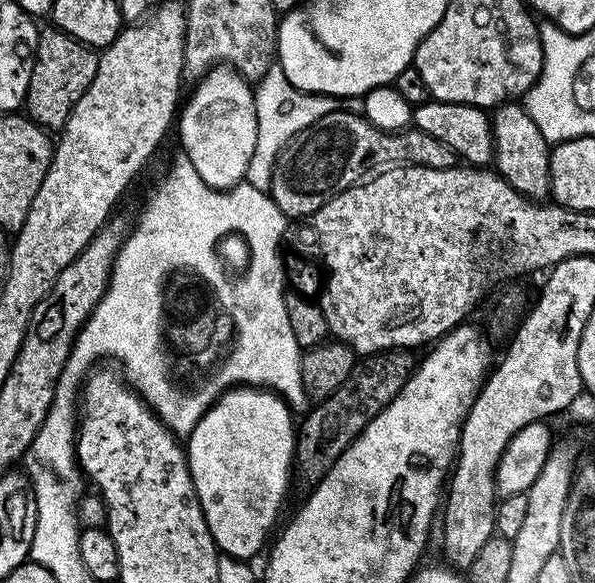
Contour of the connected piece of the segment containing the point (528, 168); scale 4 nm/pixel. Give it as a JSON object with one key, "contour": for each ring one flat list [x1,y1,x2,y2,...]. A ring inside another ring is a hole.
{"contour":[[505,101,491,112,490,118,495,170,528,199,547,200,551,189,551,150,546,137,542,137,542,129,534,125,534,117,519,102]]}

